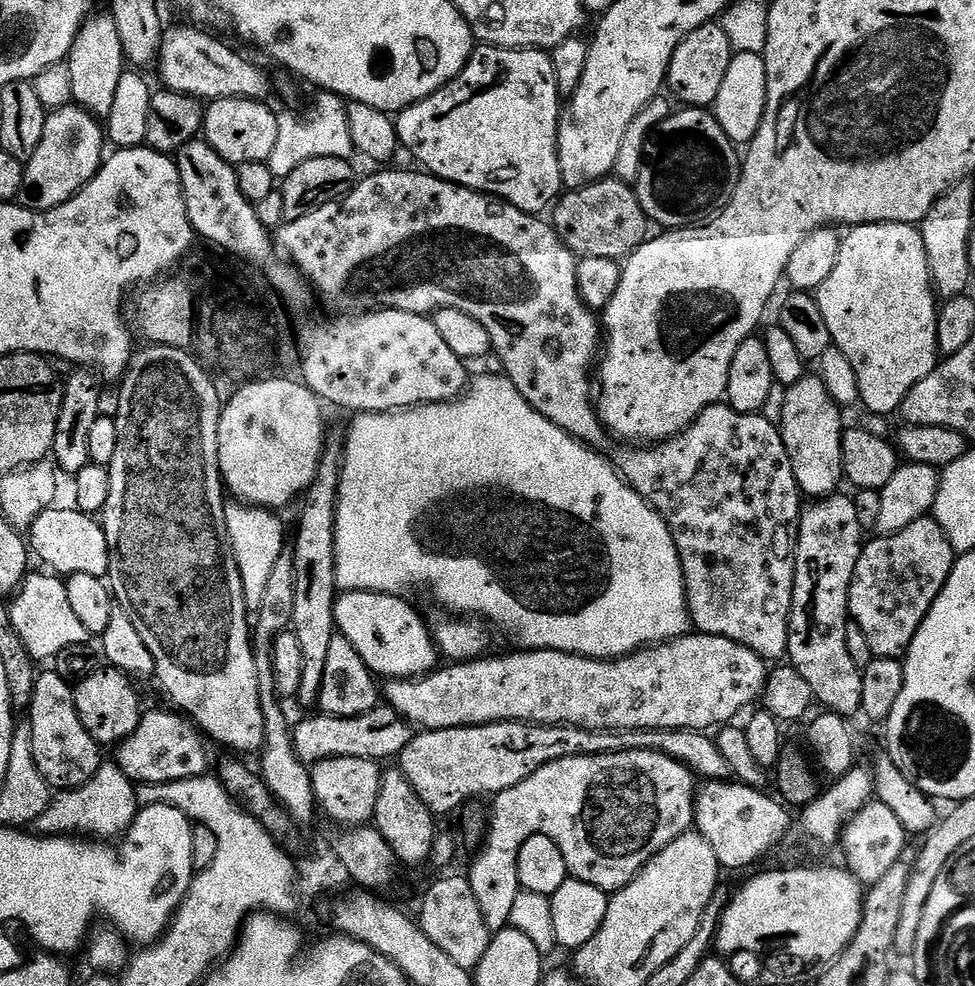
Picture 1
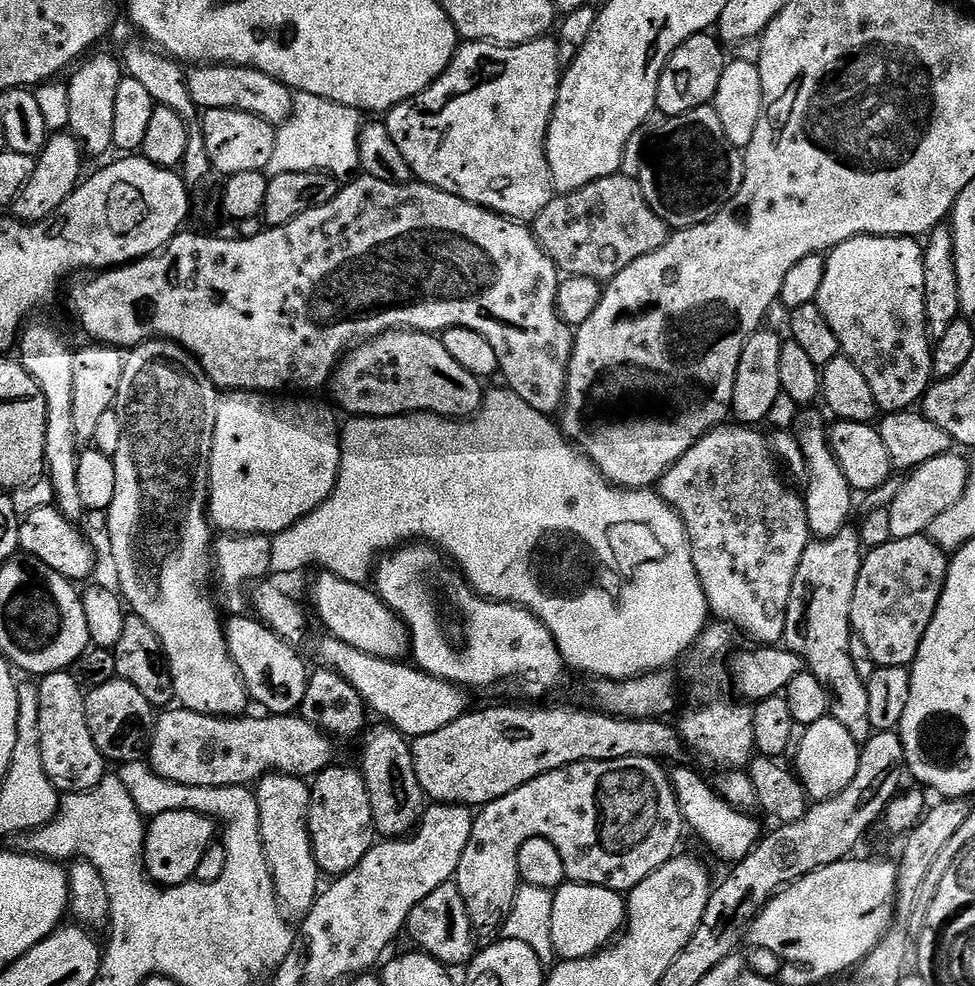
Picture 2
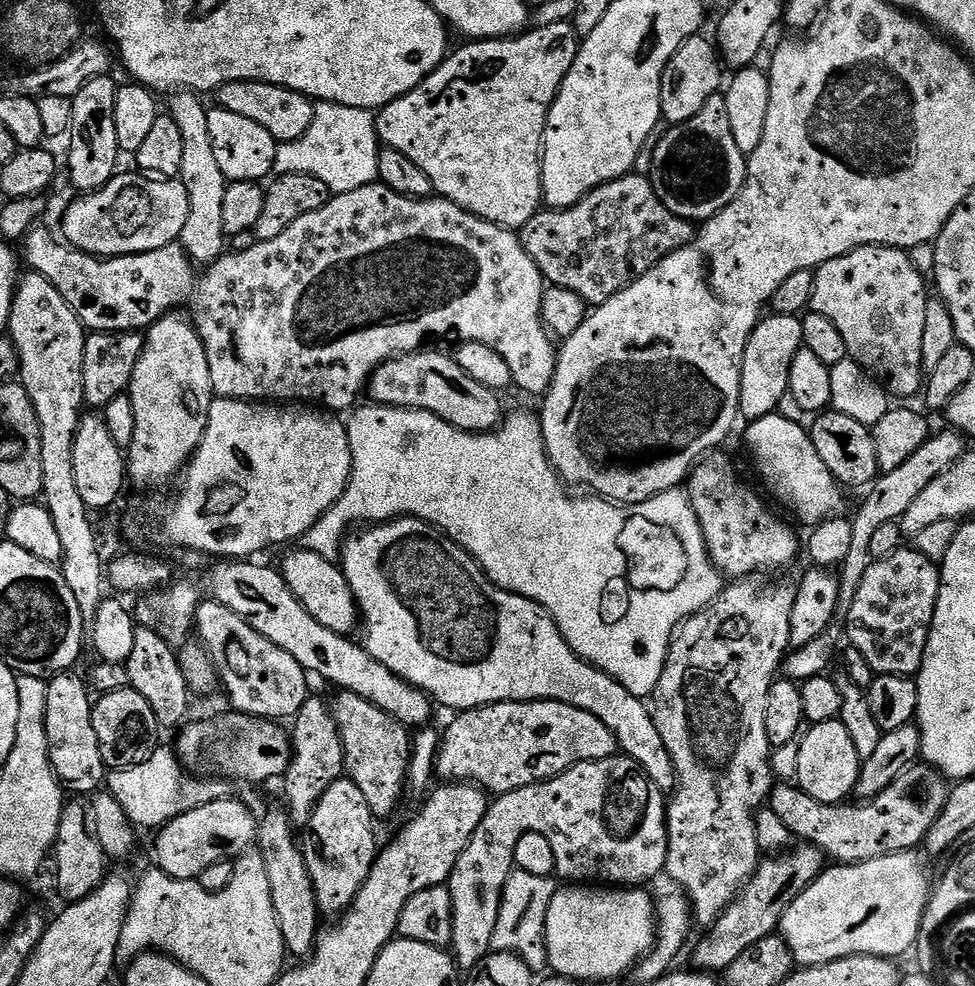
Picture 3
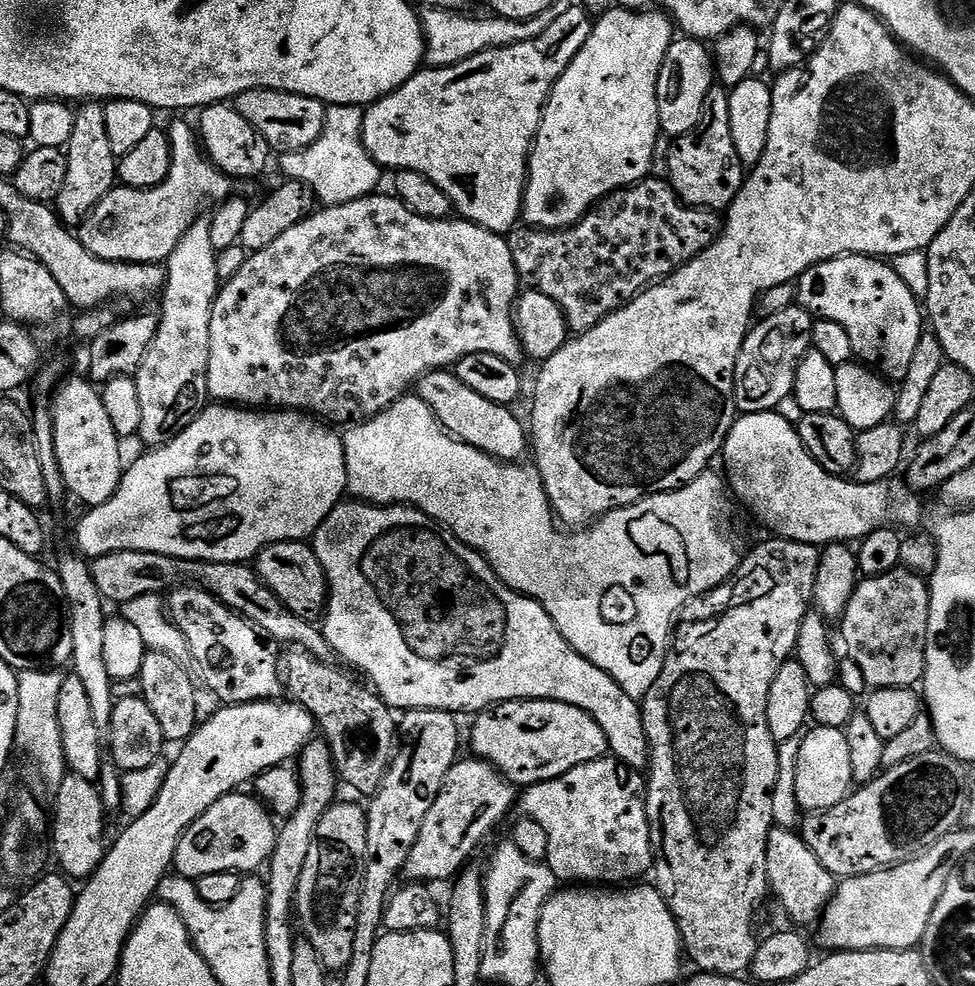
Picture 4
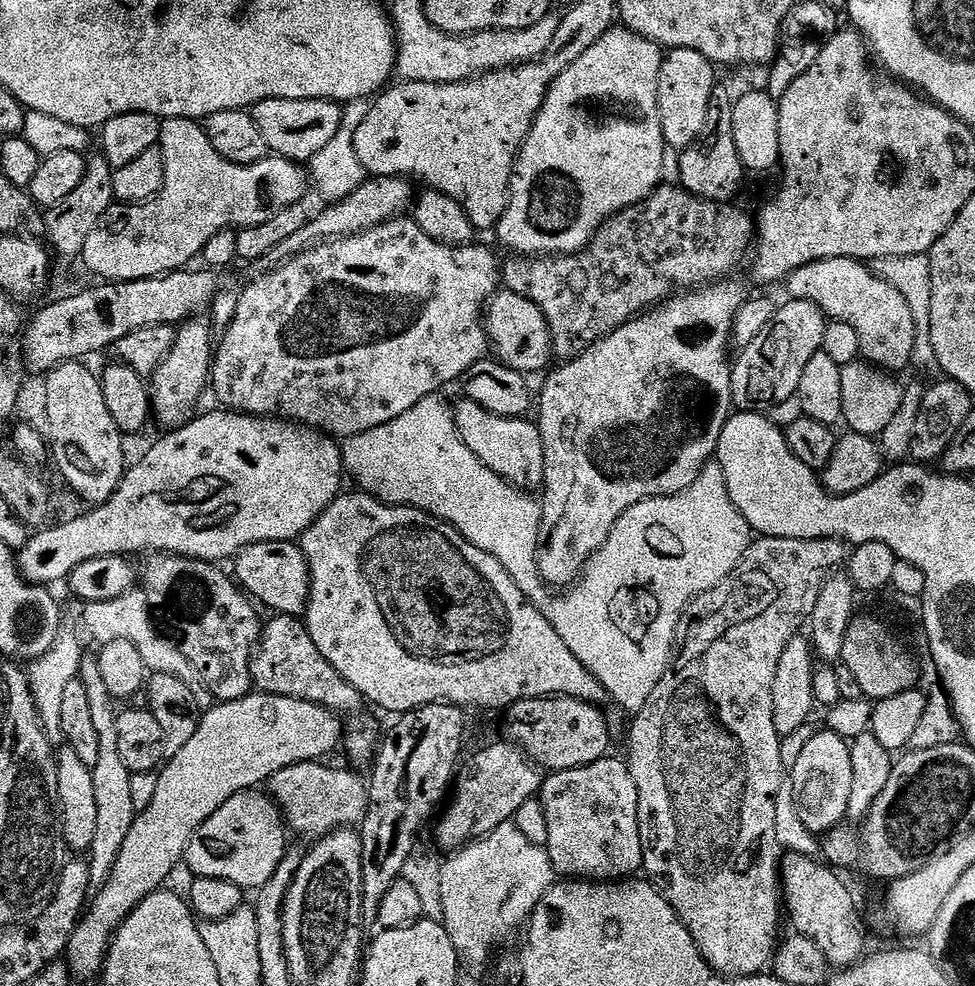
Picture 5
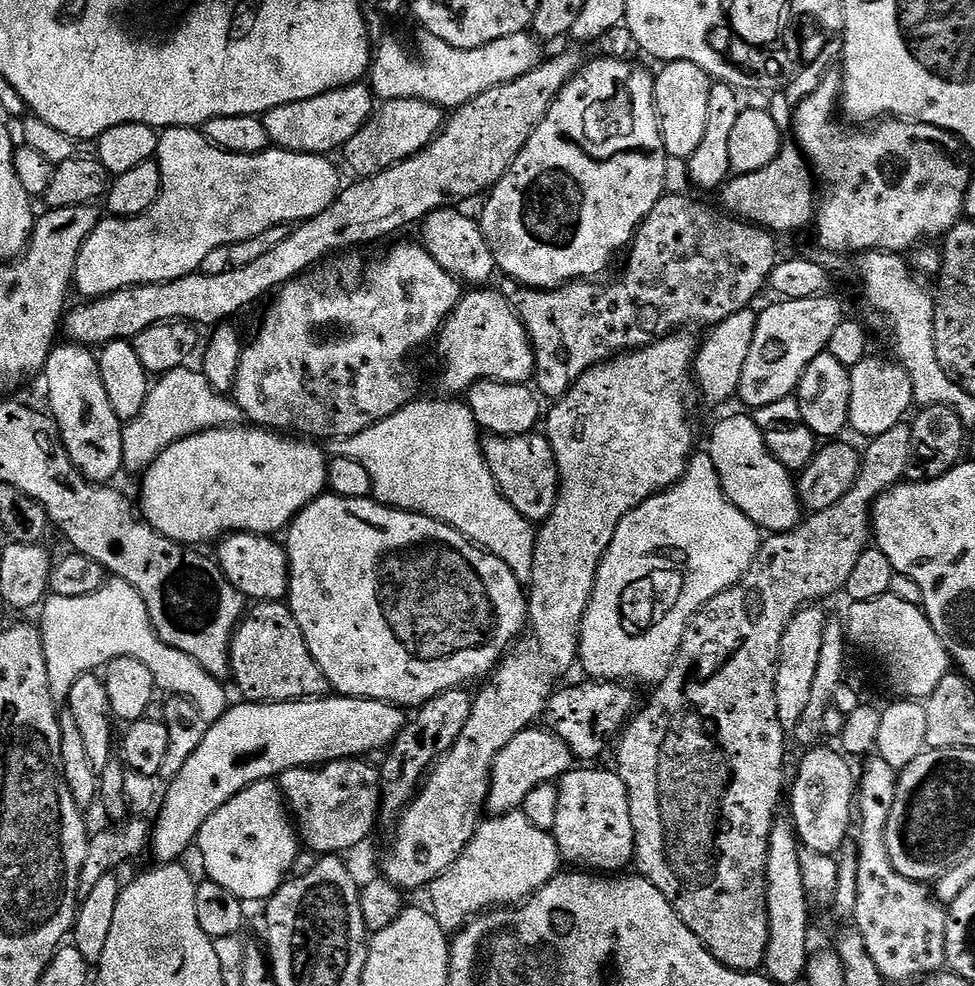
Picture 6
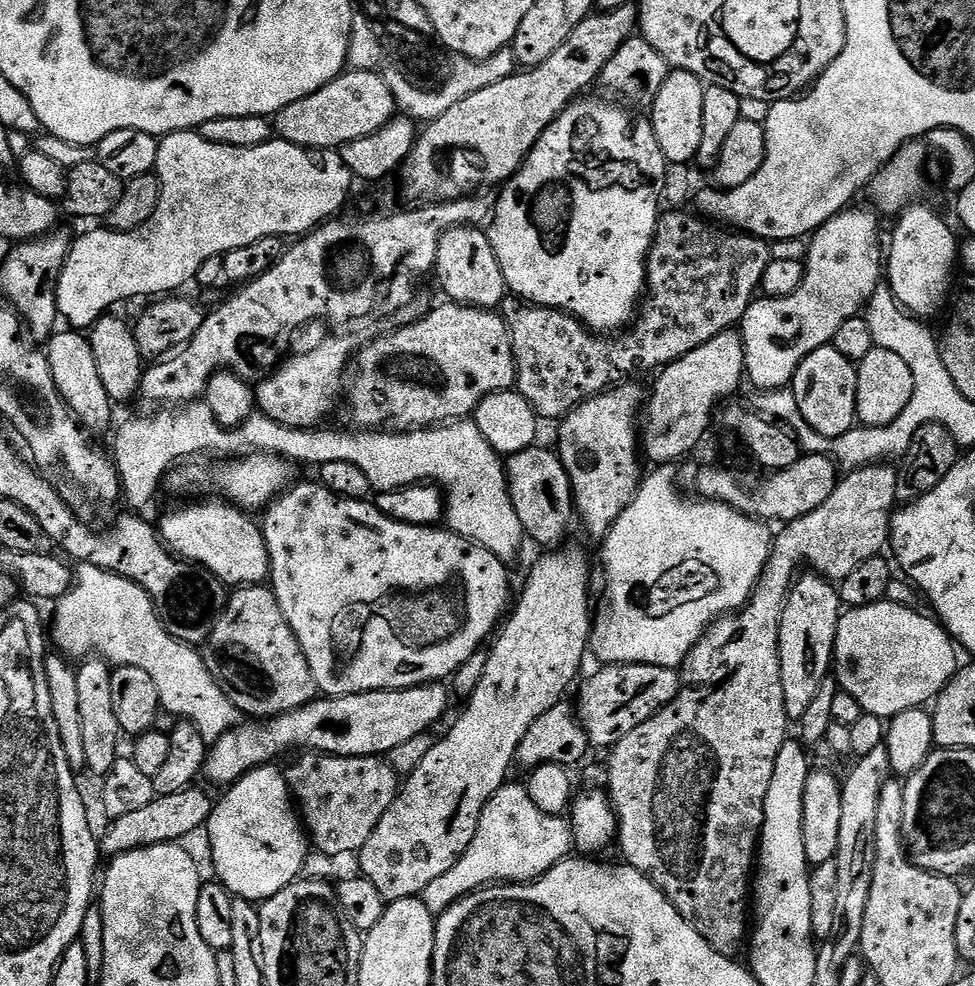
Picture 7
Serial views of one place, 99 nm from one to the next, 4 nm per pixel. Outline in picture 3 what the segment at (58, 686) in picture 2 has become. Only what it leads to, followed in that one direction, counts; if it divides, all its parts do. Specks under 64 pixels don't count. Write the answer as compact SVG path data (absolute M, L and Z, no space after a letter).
M71 671L61 672L59 676L48 680L46 694L46 738L50 746L50 762L60 783L65 785L69 793L88 792L92 794L96 788L105 783L106 769L102 762L102 750L98 750L98 734L94 734L94 718L92 717L93 697L89 685L80 676L72 676Z

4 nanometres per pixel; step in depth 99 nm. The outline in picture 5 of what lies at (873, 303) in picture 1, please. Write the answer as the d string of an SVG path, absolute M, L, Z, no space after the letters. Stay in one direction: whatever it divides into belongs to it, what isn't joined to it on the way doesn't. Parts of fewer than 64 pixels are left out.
M839 256L829 260L815 260L794 270L786 281L788 296L794 300L805 300L823 310L828 320L846 322L858 334L861 357L885 372L900 374L904 367L912 364L916 327L914 314L906 306L906 298L877 276L867 263Z

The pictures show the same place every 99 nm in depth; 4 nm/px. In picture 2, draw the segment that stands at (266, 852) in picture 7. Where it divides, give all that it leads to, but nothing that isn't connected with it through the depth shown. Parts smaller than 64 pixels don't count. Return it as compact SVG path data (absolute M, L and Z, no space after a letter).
M170 812L151 817L144 838L144 866L148 875L161 886L187 884L198 870L198 862L202 862L202 854L214 842L218 832L212 817L196 812Z

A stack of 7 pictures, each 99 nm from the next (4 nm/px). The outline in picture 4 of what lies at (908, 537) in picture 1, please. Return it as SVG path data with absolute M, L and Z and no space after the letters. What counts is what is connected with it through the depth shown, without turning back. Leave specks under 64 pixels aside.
M903 566L890 570L890 574L863 577L857 583L850 598L850 606L846 606L838 627L844 635L847 659L858 662L869 689L916 688L923 681L926 670L926 638L930 626L929 587L929 581L925 577Z

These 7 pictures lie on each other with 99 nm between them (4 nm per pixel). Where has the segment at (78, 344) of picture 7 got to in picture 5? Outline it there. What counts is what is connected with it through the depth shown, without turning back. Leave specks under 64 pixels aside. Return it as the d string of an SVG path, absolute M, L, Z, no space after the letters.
M73 362L60 364L47 373L44 384L44 412L48 415L47 439L50 441L50 456L56 459L56 468L60 476L88 503L88 506L104 504L118 490L126 471L124 464L125 437L114 426L110 410L106 407L106 398L102 398L102 386L99 375L87 368L87 363Z

